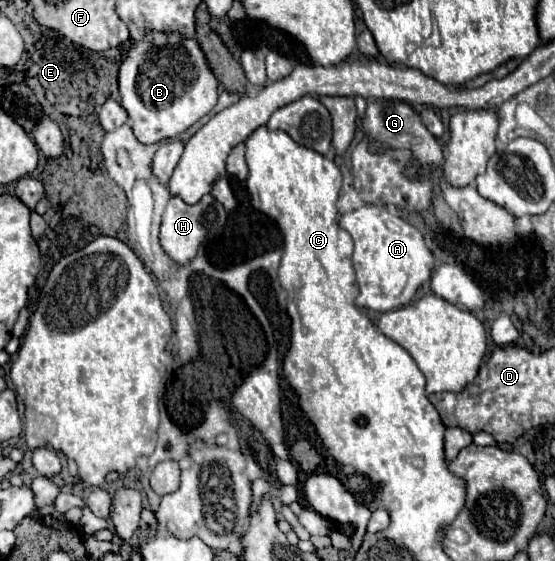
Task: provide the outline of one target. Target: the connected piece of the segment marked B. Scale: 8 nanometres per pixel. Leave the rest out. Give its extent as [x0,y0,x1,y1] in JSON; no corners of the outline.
[119,32,217,144]

